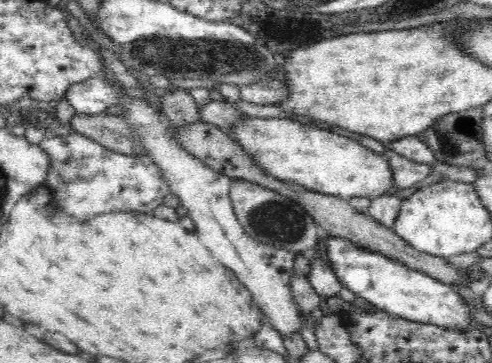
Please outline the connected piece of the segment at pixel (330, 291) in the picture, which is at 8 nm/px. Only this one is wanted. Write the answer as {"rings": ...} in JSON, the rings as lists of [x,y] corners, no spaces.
{"rings":[[[321,231],[316,248],[309,253],[311,270],[308,276],[311,285],[319,295],[325,295],[328,298],[338,295],[343,286],[330,259],[332,238],[334,238],[332,235]]]}

